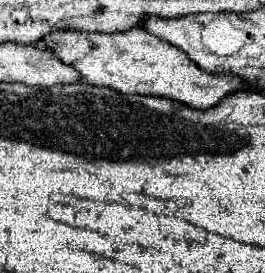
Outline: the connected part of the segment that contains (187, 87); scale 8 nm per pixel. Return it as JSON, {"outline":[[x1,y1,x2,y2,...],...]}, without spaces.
{"outline":[[142,27,116,33,86,33,74,29,54,29,44,39,44,47,50,49,64,65,80,73,82,83,104,85,126,95,156,95,180,101,194,109,208,109,220,103,226,95,244,87,236,75,204,73,200,71,184,51,174,45,146,33]]}

